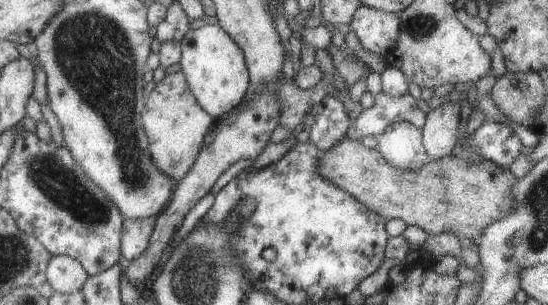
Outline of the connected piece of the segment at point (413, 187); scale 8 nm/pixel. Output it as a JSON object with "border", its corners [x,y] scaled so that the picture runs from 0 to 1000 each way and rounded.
{"border":[[[630,449],[578,525],[578,570],[639,636],[670,689],[701,718],[728,715],[794,774],[805,761],[830,767],[836,784],[869,787],[878,754],[940,682],[932,610],[940,577],[927,548],[891,525],[856,538],[839,511],[786,521],[783,538],[755,561],[710,544],[686,485],[668,485],[657,456]]]}

